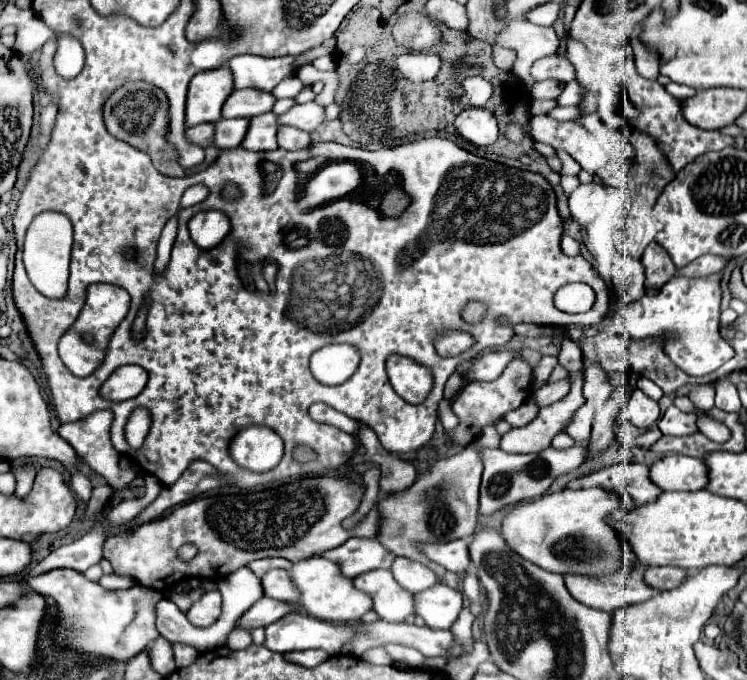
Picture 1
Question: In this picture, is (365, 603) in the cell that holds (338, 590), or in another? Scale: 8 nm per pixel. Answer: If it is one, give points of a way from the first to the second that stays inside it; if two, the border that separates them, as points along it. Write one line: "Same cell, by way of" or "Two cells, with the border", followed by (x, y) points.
Same cell, by way of (349, 602)

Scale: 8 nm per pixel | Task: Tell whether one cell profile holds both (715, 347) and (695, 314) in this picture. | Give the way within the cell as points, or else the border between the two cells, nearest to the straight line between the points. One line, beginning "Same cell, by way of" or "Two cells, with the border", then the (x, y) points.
Same cell, by way of (702, 334)

